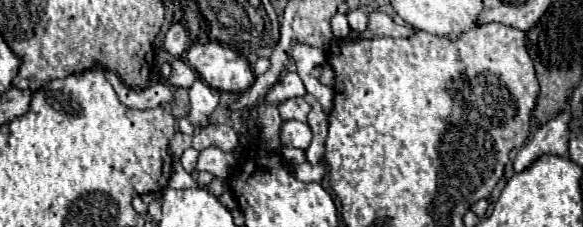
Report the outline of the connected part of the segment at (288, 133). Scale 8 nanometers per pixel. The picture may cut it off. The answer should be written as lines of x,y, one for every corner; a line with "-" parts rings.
286,120
282,124
282,132
280,132
282,144
292,146
292,148
308,148
310,140
312,140
312,132
308,124
302,124
298,120

